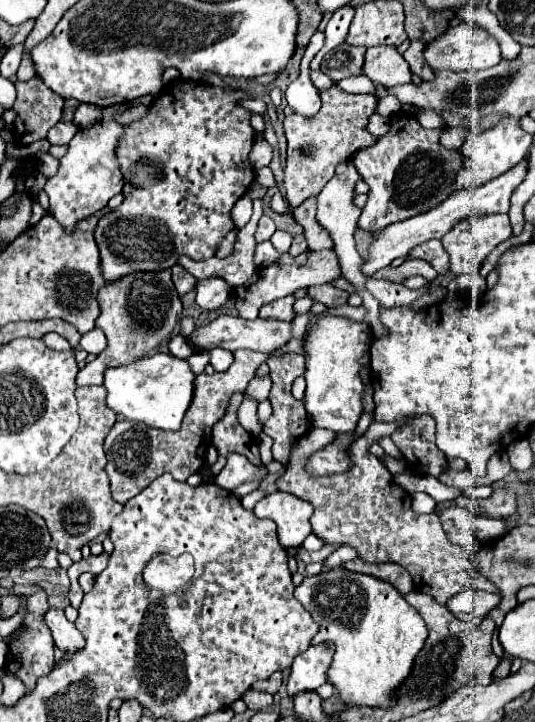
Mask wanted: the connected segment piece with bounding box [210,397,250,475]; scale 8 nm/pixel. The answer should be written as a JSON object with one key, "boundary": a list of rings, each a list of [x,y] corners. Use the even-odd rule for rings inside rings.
{"boundary":[[[234,397],[228,401],[224,417],[212,429],[212,445],[218,449],[218,461],[210,467],[210,475],[218,475],[224,469],[228,453],[240,453],[250,459],[250,453],[242,443],[238,449],[238,431],[234,431]]]}

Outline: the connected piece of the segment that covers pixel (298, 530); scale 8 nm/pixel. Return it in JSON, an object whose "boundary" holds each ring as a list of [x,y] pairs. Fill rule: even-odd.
{"boundary":[[[270,493],[256,503],[254,515],[260,519],[272,519],[278,527],[278,541],[284,549],[298,549],[302,541],[312,533],[310,503],[290,493]]]}

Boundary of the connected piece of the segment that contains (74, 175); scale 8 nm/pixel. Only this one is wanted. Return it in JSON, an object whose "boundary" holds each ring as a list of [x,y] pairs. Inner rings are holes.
{"boundary":[[[98,121],[88,129],[80,129],[68,143],[68,151],[66,151],[66,157],[60,159],[58,173],[50,177],[44,185],[44,191],[48,193],[48,199],[50,199],[48,215],[52,215],[64,231],[70,233],[78,221],[104,209],[106,203],[122,191],[122,185],[124,185],[122,173],[118,171],[118,161],[114,155],[114,147],[122,131],[124,131],[124,125],[120,123]],[[102,149],[108,149],[110,153],[102,153]]]}

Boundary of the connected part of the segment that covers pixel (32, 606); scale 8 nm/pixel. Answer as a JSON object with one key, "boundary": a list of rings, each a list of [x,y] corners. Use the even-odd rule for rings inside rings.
{"boundary":[[[44,591],[30,595],[26,601],[26,615],[24,615],[24,623],[22,623],[22,633],[14,635],[10,645],[8,645],[4,669],[6,669],[6,673],[18,677],[26,685],[26,691],[32,691],[38,677],[44,677],[54,669],[54,641],[50,639],[50,629],[44,623],[44,615],[48,611],[50,611],[50,605],[48,605]]]}

